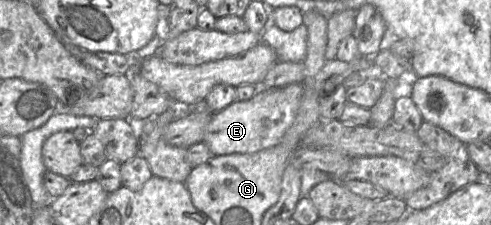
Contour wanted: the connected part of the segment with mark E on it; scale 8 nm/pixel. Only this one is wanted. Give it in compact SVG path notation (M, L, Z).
M302 83L279 88L259 88L247 101L237 99L227 108L213 113L206 128L203 143L214 156L252 154L277 145L294 121L303 96Z

